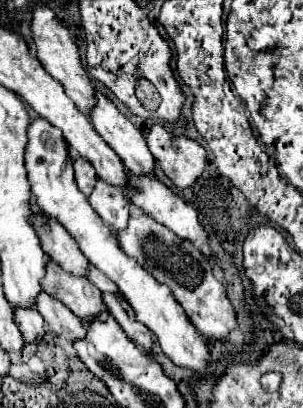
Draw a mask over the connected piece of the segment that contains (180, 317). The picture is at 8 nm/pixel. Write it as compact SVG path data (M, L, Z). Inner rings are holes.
M35 119L29 125L27 139L29 141L25 147L25 167L37 205L41 205L41 209L49 217L57 219L67 229L67 233L71 233L71 237L77 241L79 249L91 261L91 265L95 265L121 289L123 297L135 309L137 319L155 333L161 351L177 367L185 367L191 371L205 371L211 359L209 343L189 321L181 305L177 305L177 299L173 297L173 293L169 293L169 287L161 285L157 279L153 279L151 273L145 273L145 269L141 269L141 265L137 265L133 257L125 255L125 251L117 245L117 237L113 235L113 231L101 221L101 217L89 205L87 197L77 189L67 143L61 131L45 119Z

